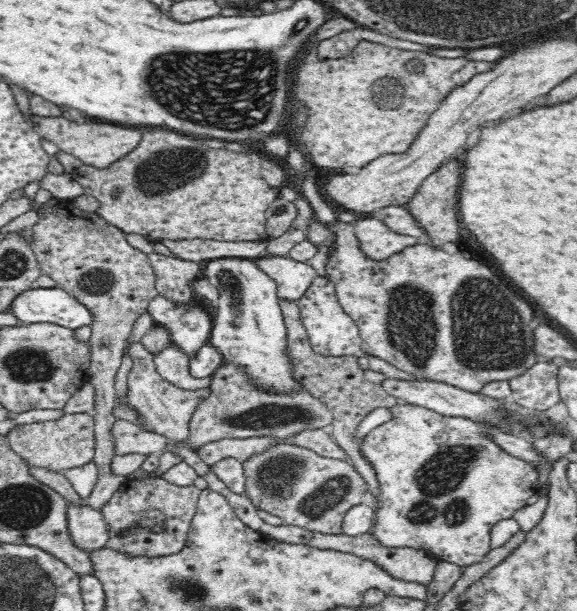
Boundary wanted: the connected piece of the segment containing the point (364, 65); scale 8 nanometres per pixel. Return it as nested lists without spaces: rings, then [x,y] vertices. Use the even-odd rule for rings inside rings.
[[[346,17],[330,19],[314,33],[314,39],[304,49],[296,75],[294,75],[294,93],[292,103],[298,103],[306,109],[306,123],[300,127],[300,133],[286,131],[295,147],[308,157],[316,170],[363,168],[382,155],[405,152],[416,139],[420,129],[426,125],[431,113],[438,108],[443,99],[454,89],[466,83],[477,73],[492,69],[494,63],[468,61],[464,57],[440,58],[426,52],[389,48],[382,44],[361,39],[352,53],[343,59],[321,59],[318,45],[324,39],[330,39],[342,33],[362,27]]]

